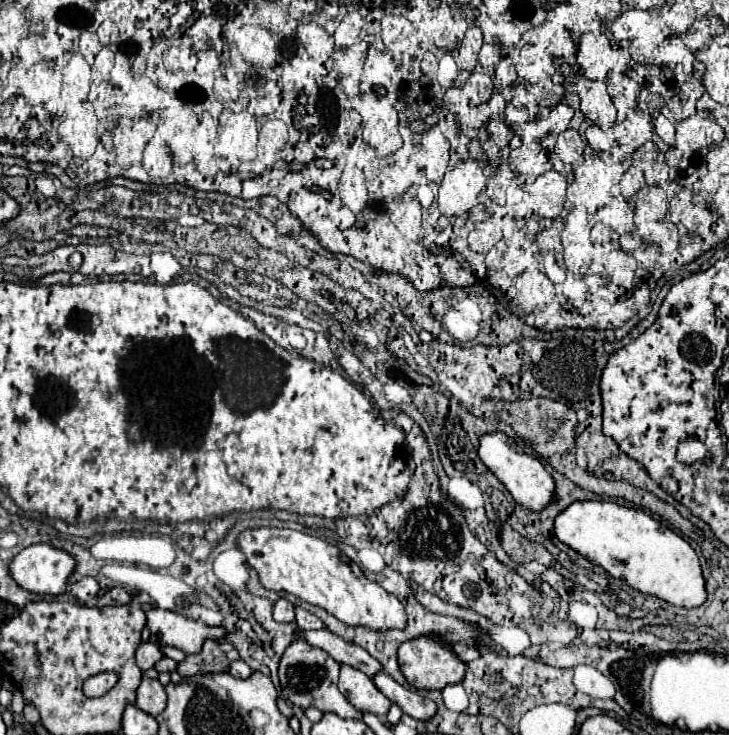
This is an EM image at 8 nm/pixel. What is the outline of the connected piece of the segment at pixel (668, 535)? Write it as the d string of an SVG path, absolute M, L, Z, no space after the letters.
M577 500L555 518L555 536L587 560L605 568L613 578L621 578L631 588L653 594L673 606L695 608L707 598L695 550L687 540L643 510L619 506L609 500Z

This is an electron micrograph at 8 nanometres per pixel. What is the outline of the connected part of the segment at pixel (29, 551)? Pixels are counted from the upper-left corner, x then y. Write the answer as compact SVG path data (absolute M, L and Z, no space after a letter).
M33 544L23 548L9 566L15 582L37 594L63 594L67 578L75 570L75 558L51 544Z

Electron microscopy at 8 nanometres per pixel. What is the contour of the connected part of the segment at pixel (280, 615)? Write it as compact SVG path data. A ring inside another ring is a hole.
M279 598L273 604L273 618L277 622L293 622L295 620L295 612L293 612L293 604L287 598Z

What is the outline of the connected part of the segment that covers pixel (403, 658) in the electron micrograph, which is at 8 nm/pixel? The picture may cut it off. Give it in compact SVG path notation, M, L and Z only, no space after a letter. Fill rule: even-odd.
M431 634L403 642L399 646L399 666L411 686L425 690L441 690L449 684L457 684L467 672L467 664L463 664L463 660L455 656L441 638L431 638Z

